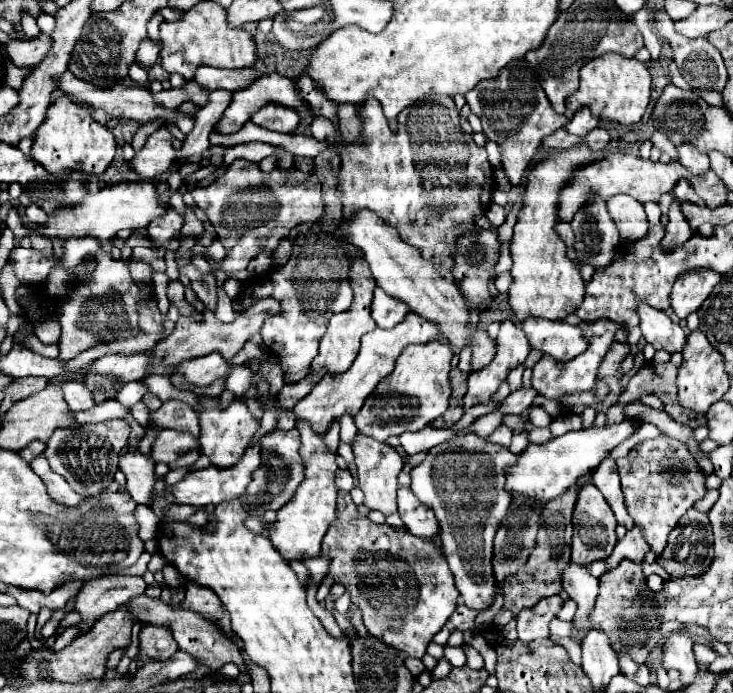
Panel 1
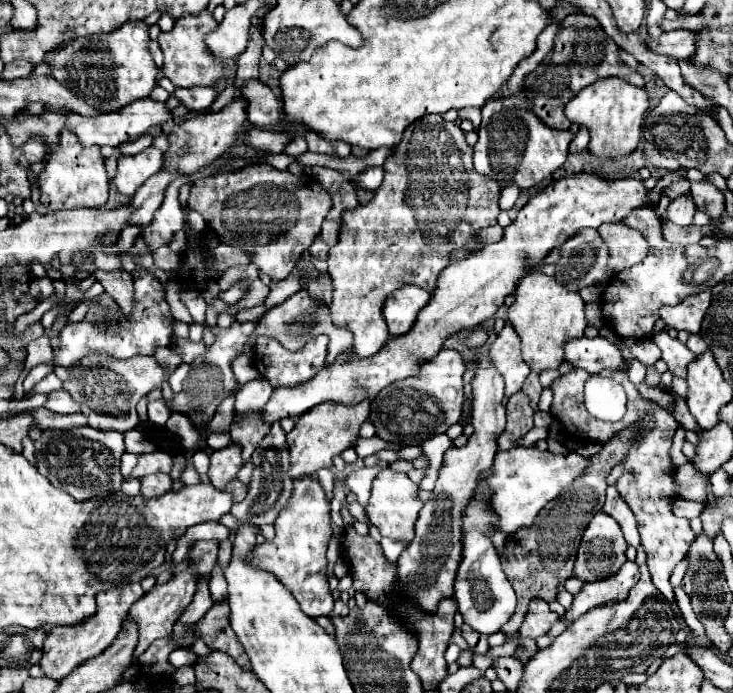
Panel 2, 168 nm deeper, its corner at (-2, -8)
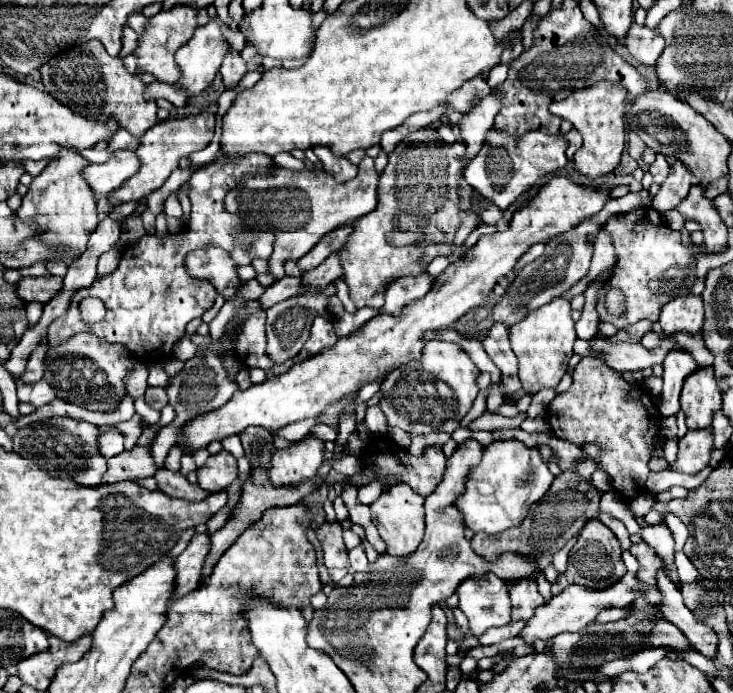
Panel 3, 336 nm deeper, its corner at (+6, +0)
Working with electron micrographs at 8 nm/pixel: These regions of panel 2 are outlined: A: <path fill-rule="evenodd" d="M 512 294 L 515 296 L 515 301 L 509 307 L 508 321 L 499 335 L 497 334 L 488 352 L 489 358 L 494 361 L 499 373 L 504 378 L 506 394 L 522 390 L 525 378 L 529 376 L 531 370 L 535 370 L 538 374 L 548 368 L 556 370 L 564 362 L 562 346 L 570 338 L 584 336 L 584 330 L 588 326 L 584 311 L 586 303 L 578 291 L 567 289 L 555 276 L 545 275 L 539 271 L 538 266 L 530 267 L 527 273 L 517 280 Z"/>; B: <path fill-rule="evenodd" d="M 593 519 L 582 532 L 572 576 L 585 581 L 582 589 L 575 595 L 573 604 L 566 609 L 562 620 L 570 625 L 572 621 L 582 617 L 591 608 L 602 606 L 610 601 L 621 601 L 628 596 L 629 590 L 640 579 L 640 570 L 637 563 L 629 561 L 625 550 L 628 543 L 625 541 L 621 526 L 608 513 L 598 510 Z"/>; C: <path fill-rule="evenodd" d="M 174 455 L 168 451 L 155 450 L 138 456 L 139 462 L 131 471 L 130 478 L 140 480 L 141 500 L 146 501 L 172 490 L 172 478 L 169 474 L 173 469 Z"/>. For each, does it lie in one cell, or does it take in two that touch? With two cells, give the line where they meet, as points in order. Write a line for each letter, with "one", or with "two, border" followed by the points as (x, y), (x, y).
A: two, border (507, 322), (519, 337), (521, 356), (531, 369)
B: two, border (627, 559), (614, 573), (585, 582)
C: two, border (168, 474), (160, 471), (153, 472), (143, 476), (140, 480)

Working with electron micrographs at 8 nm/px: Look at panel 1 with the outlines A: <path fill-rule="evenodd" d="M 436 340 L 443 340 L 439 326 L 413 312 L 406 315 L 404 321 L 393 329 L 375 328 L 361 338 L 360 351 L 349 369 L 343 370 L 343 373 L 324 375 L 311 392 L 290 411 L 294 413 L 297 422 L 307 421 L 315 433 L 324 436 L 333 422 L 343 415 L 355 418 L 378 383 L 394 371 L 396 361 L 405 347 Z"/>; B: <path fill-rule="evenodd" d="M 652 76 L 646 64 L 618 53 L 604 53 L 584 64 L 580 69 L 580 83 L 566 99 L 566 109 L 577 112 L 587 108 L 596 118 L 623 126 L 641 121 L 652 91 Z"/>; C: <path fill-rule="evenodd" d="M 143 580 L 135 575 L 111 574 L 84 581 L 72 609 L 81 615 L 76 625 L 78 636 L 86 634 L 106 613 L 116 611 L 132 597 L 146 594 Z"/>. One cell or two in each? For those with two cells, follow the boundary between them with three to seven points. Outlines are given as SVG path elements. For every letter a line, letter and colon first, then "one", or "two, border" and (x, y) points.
A: one
B: one
C: one

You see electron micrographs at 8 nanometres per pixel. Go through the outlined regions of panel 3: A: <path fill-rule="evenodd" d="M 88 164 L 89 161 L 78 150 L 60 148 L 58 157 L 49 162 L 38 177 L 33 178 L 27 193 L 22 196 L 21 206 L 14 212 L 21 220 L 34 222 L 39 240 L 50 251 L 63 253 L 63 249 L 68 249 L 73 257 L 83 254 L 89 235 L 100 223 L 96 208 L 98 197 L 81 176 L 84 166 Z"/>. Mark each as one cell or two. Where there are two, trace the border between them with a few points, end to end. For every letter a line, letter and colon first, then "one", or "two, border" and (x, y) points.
A: one

